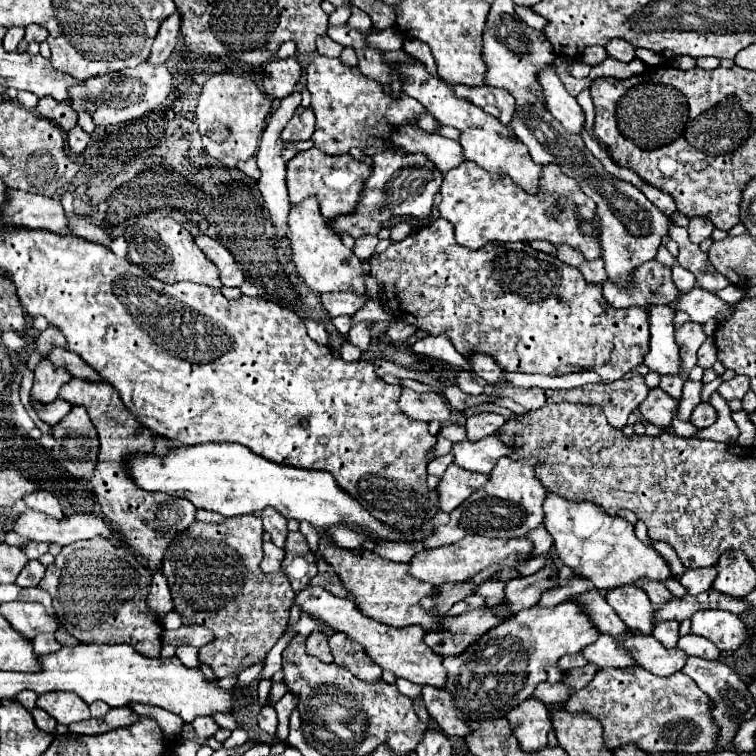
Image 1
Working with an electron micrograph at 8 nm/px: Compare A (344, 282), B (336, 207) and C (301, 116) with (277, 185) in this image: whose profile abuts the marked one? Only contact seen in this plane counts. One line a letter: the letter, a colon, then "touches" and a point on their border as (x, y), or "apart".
A: touches (286, 230)
B: touches (285, 182)
C: touches (288, 122)

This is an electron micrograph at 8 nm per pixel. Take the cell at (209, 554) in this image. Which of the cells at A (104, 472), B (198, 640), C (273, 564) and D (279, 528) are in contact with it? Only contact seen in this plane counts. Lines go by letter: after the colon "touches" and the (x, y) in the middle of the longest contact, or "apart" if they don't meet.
A: touches (172, 540)
B: touches (204, 627)
C: touches (260, 562)
D: touches (262, 521)

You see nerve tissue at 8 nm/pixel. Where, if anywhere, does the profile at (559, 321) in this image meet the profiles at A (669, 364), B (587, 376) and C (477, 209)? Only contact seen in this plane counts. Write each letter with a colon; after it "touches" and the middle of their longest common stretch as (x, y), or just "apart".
A: touches (649, 334)
B: touches (559, 375)
C: touches (483, 245)

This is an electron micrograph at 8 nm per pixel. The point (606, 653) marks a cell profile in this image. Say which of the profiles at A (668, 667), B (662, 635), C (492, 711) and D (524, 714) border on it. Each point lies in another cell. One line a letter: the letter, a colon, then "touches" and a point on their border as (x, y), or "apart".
A: touches (629, 652)
B: apart
C: touches (591, 643)
D: apart

